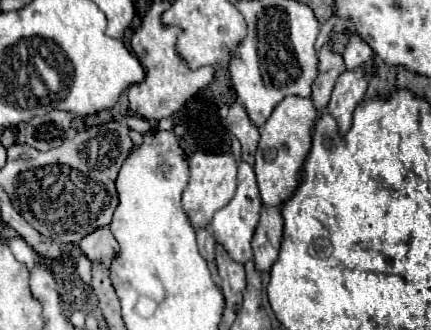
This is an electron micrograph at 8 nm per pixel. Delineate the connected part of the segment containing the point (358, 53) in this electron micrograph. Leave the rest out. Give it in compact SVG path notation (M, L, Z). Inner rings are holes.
M349 33L347 47L345 47L345 53L343 53L343 59L345 59L347 69L353 69L353 67L357 67L361 63L375 65L375 57L373 55L375 55L373 49L365 43L365 39L361 39L361 35Z

